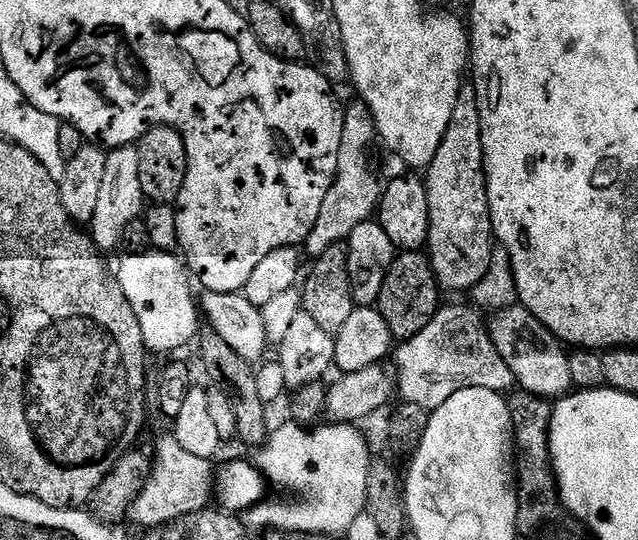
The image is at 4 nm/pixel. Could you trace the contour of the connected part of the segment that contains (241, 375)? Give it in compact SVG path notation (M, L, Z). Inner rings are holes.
M205 330L200 333L199 343L201 342L201 364L205 367L205 376L210 381L210 385L216 386L231 398L231 407L235 413L235 426L237 427L236 439L242 440L245 444L260 446L269 438L271 424L265 421L267 405L263 398L259 398L259 382L254 365L250 361L239 358L223 338L212 330Z

